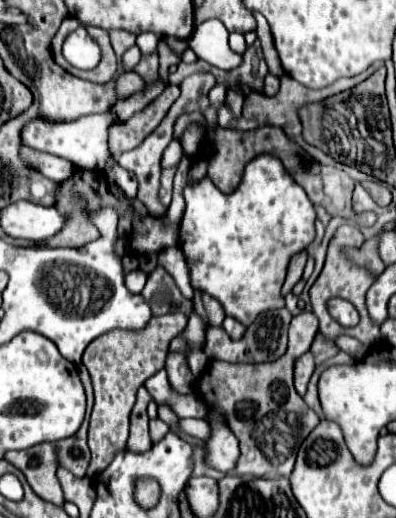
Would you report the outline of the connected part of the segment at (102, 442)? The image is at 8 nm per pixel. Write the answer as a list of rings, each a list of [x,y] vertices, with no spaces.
[[[181,312],[153,316],[143,330],[109,330],[109,334],[101,334],[87,346],[83,354],[83,364],[87,366],[95,388],[95,406],[89,424],[89,478],[103,472],[111,464],[113,456],[125,448],[129,438],[129,414],[135,404],[137,388],[163,368],[169,342],[179,334],[179,330],[185,328],[185,324],[187,316]]]

